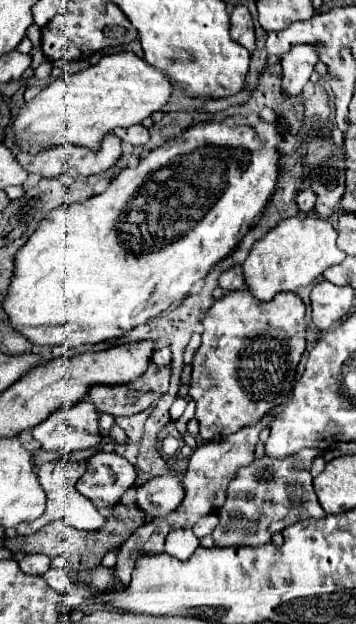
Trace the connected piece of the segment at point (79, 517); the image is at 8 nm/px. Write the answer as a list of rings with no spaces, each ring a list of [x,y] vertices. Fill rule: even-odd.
[[[62,458],[62,460],[54,460],[54,462],[46,462],[42,466],[38,466],[36,474],[38,474],[38,480],[40,480],[44,492],[46,492],[46,510],[40,518],[36,518],[32,522],[18,524],[18,528],[16,528],[18,534],[34,534],[44,524],[54,522],[54,520],[66,520],[76,530],[100,530],[104,526],[106,518],[96,510],[96,506],[90,500],[80,496],[80,492],[76,490],[76,482],[84,474],[84,464]]]

